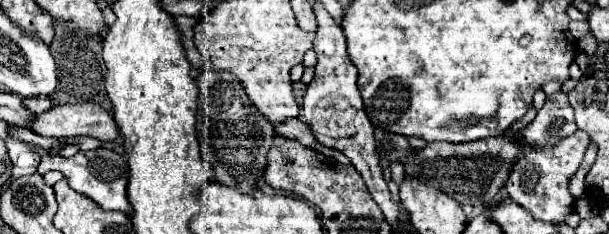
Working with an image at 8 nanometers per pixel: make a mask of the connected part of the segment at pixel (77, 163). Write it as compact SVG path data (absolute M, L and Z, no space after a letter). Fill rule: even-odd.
M99 148L99 150L91 150L91 152L77 152L71 158L63 158L61 154L45 154L36 173L44 175L50 170L59 170L67 178L69 186L75 192L89 196L99 206L103 206L103 210L119 210L125 214L133 212L133 208L127 200L129 166L127 166L127 160L123 156L119 156L117 152L107 150L107 148Z

